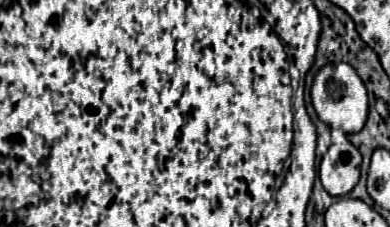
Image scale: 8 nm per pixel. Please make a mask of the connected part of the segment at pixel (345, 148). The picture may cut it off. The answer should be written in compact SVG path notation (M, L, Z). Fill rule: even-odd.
M349 140L331 144L319 164L319 178L331 196L345 196L359 182L361 154Z

